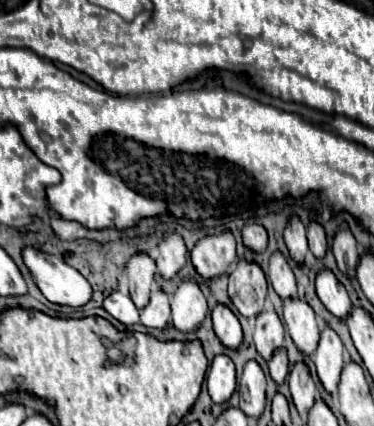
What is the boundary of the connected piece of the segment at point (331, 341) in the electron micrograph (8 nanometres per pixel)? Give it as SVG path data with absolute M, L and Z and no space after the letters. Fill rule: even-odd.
M320 321L320 341L316 347L314 363L316 363L316 371L318 377L324 385L324 389L330 395L336 395L338 389L338 379L340 379L340 371L344 367L344 345L340 341L340 337L336 335L334 329L330 329L326 323Z

